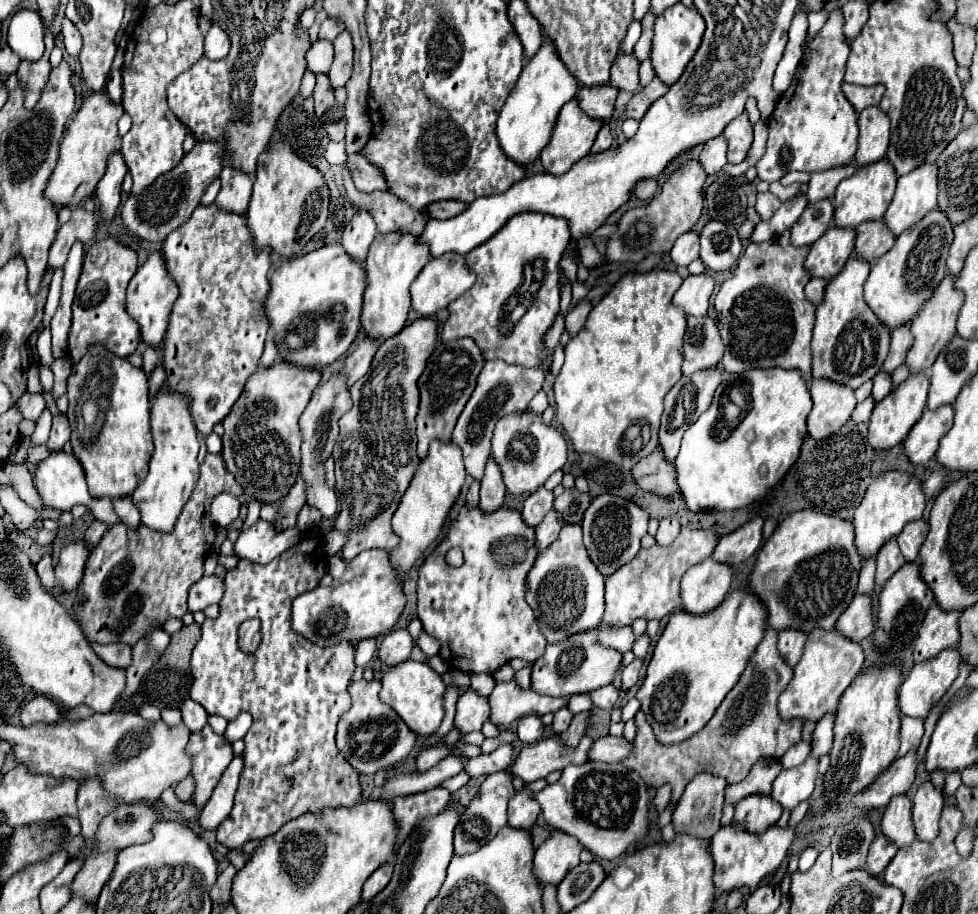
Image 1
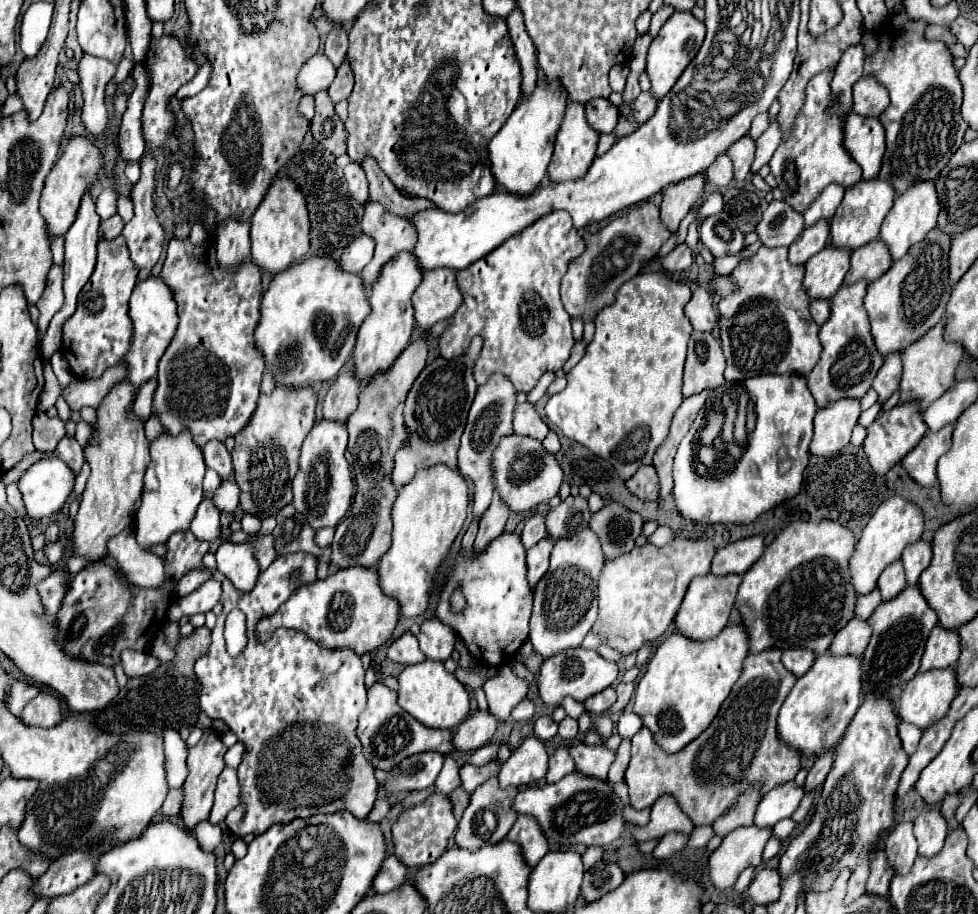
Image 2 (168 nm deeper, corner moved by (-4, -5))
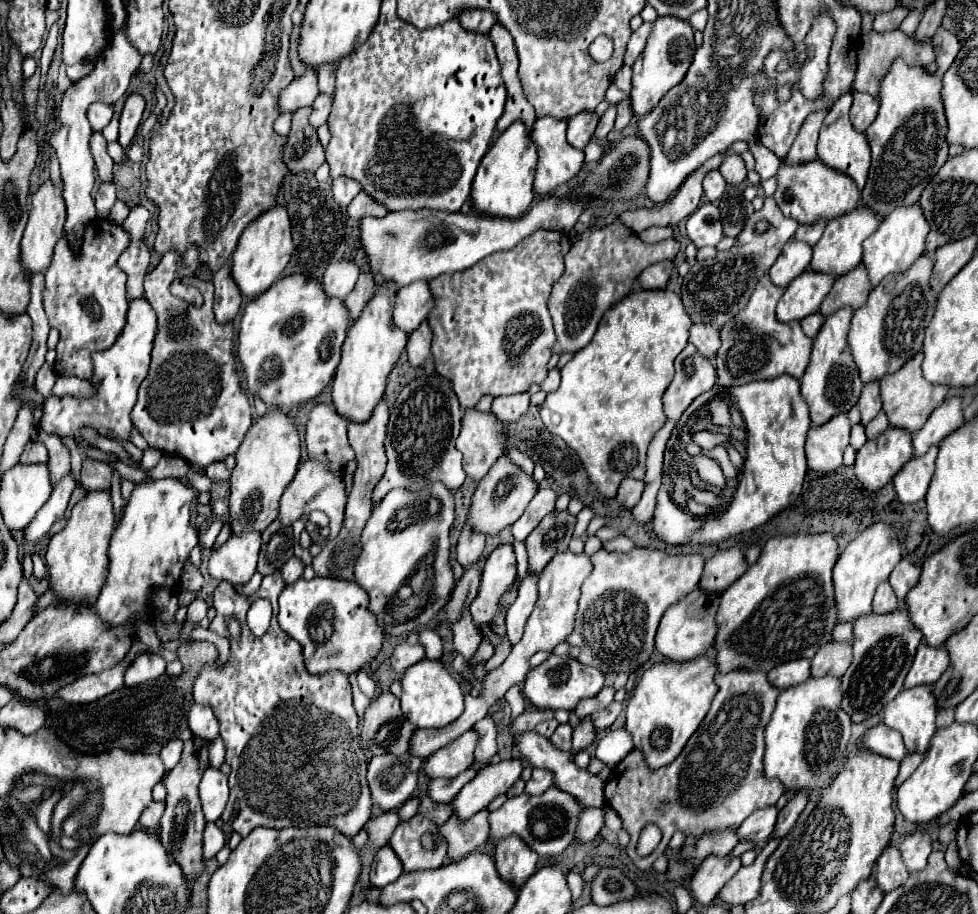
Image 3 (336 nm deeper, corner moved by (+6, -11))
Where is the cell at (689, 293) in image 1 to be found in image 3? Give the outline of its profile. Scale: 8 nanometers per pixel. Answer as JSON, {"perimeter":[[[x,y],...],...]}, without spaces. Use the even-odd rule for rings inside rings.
{"perimeter":[[[693,324],[689,342],[697,346],[697,352],[703,358],[713,358],[717,354],[717,350],[721,348],[719,332],[715,332],[715,328],[711,328],[709,324]]]}

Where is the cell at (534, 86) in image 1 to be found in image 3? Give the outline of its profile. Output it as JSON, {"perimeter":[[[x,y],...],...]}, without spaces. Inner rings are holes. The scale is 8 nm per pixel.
{"perimeter":[[[513,124],[505,134],[499,134],[493,146],[483,156],[477,174],[471,186],[471,202],[473,210],[483,216],[495,218],[521,218],[533,200],[533,178],[537,166],[537,152],[531,144],[527,132],[523,132],[523,124]]]}

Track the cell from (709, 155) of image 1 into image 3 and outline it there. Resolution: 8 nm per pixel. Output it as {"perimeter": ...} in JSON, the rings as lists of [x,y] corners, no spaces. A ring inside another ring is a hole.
{"perimeter":[[[711,170],[703,180],[703,188],[705,188],[705,196],[713,202],[713,200],[719,200],[723,196],[723,192],[727,188],[727,182],[721,176],[719,170]]]}

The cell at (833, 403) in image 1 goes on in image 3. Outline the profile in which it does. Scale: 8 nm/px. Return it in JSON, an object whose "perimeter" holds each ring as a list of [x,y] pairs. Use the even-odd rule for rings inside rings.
{"perimeter":[[[835,416],[835,420],[823,424],[823,428],[811,428],[807,434],[807,462],[815,472],[835,472],[843,464],[843,452],[849,446],[851,424],[847,416]]]}

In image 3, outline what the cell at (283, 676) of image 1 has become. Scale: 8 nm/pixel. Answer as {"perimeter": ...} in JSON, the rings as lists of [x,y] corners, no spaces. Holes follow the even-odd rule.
{"perimeter":[[[273,572],[263,578],[257,594],[245,598],[233,590],[229,582],[221,582],[213,594],[217,616],[211,622],[211,630],[229,636],[227,618],[235,616],[241,626],[239,640],[231,642],[231,658],[223,670],[217,666],[207,666],[195,680],[193,698],[197,702],[209,704],[221,724],[221,738],[227,746],[225,762],[231,766],[229,786],[231,796],[223,812],[223,822],[229,822],[235,832],[243,838],[257,826],[265,828],[307,828],[307,826],[333,826],[341,834],[353,838],[371,818],[371,794],[367,786],[367,758],[359,746],[359,724],[357,712],[353,708],[351,684],[347,674],[309,674],[303,662],[301,644],[293,640],[279,628],[277,622],[277,598],[285,582],[281,572]],[[257,598],[267,598],[273,604],[273,620],[261,638],[253,636],[245,622],[245,614]]]}

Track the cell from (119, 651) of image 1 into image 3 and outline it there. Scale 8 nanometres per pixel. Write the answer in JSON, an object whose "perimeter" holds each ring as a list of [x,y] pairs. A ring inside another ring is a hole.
{"perimeter":[[[145,652],[145,654],[137,656],[135,662],[131,664],[131,668],[125,672],[125,684],[137,686],[147,680],[155,680],[161,674],[165,674],[165,668],[167,668],[167,662],[159,654]]]}

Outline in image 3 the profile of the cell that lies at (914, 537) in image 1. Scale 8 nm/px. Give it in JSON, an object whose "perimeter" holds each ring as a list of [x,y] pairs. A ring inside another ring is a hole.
{"perimeter":[[[901,560],[895,570],[891,572],[889,576],[889,584],[893,586],[897,598],[903,602],[907,592],[919,582],[919,574],[921,574],[921,568],[913,566],[909,560]]]}

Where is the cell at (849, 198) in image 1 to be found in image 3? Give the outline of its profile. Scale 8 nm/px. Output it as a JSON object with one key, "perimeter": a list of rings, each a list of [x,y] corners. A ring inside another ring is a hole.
{"perimeter":[[[855,208],[849,214],[843,214],[841,218],[835,218],[827,224],[821,240],[815,244],[813,248],[813,258],[809,264],[809,270],[813,272],[823,272],[823,274],[831,274],[835,278],[851,272],[853,268],[857,268],[861,264],[861,244],[865,238],[869,238],[875,228],[879,226],[879,218],[871,216],[871,212],[867,212],[867,208]]]}

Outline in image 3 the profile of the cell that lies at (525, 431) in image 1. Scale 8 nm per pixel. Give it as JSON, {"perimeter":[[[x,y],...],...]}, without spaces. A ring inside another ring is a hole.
{"perimeter":[[[501,456],[491,470],[485,474],[485,478],[479,482],[475,494],[473,494],[473,502],[471,502],[471,510],[467,516],[467,524],[471,526],[473,532],[479,534],[489,534],[489,536],[497,536],[503,528],[511,526],[515,520],[521,518],[521,514],[525,512],[527,504],[531,502],[531,498],[535,496],[535,492],[539,490],[539,486],[535,484],[535,480],[527,474],[523,474],[511,460],[509,456]]]}

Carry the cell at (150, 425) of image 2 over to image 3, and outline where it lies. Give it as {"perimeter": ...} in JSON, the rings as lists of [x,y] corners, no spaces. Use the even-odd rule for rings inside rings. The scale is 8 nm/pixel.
{"perimeter":[[[147,448],[145,450],[145,454],[143,454],[143,460],[141,460],[141,466],[143,466],[143,470],[153,470],[155,466],[157,466],[157,462],[159,462],[159,458],[161,458],[163,454],[159,452],[159,450],[155,450],[155,448]]]}

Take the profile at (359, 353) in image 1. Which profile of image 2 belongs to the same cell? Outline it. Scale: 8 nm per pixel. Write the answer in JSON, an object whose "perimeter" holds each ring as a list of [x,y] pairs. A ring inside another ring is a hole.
{"perimeter":[[[355,370],[339,374],[325,396],[323,416],[329,420],[345,422],[349,414],[357,408],[359,392],[361,392],[361,382],[359,378],[355,378]]]}

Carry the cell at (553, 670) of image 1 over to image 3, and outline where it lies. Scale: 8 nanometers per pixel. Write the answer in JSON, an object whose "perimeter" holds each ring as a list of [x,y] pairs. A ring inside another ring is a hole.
{"perimeter":[[[551,654],[543,664],[531,668],[525,678],[523,694],[541,710],[575,710],[577,702],[595,696],[603,688],[603,674],[569,656]]]}

